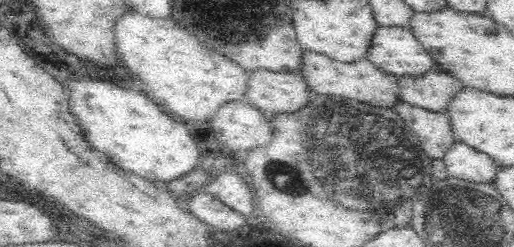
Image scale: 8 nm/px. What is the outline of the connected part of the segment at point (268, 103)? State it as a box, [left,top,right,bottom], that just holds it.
[247,71,312,113]

